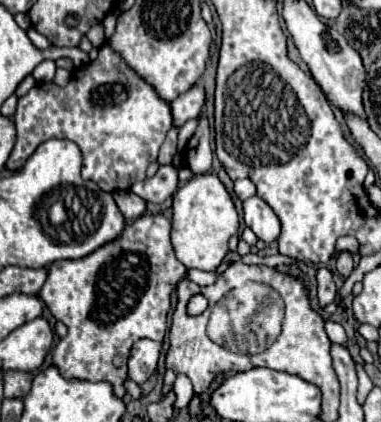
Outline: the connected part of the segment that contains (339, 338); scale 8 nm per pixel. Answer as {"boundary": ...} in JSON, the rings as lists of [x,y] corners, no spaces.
{"boundary":[[[326,322],[326,332],[328,332],[328,338],[338,344],[338,346],[346,346],[346,332],[340,324],[336,322]]]}

